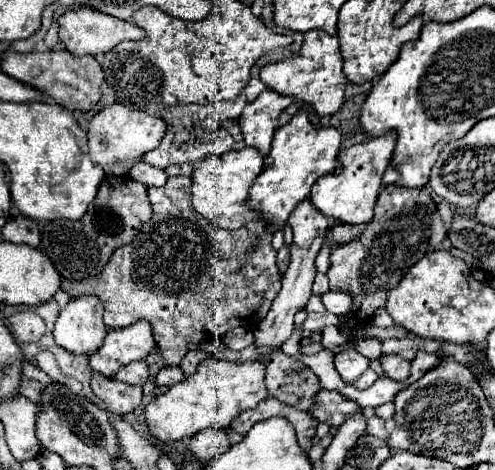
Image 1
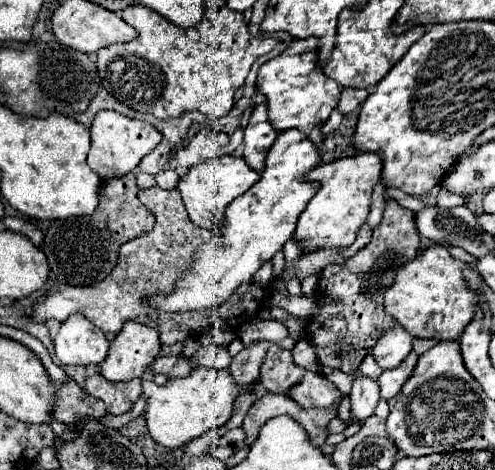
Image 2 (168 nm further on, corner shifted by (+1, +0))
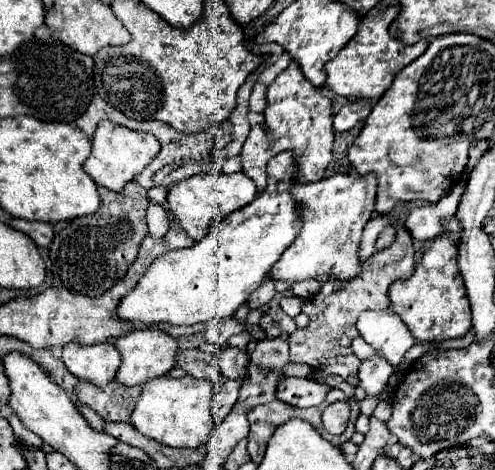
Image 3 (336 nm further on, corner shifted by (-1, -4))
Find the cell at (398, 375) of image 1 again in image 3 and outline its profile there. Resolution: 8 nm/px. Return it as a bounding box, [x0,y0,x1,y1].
[356,311,416,367]

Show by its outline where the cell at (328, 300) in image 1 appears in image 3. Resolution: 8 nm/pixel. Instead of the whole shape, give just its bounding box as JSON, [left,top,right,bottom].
[280,297,302,317]

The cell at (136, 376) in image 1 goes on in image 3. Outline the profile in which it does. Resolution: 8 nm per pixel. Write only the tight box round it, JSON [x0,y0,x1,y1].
[176,349,226,389]

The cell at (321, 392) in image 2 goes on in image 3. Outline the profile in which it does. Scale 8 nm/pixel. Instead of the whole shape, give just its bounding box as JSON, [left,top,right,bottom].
[276,377,328,407]

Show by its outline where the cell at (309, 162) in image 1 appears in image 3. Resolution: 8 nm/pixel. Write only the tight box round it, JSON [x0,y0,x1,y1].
[118,151,302,325]

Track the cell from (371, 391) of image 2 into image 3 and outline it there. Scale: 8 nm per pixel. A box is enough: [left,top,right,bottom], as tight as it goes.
[358,355,394,397]

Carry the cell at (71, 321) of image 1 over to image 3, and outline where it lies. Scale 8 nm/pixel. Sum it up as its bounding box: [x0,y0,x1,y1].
[62,341,120,387]

